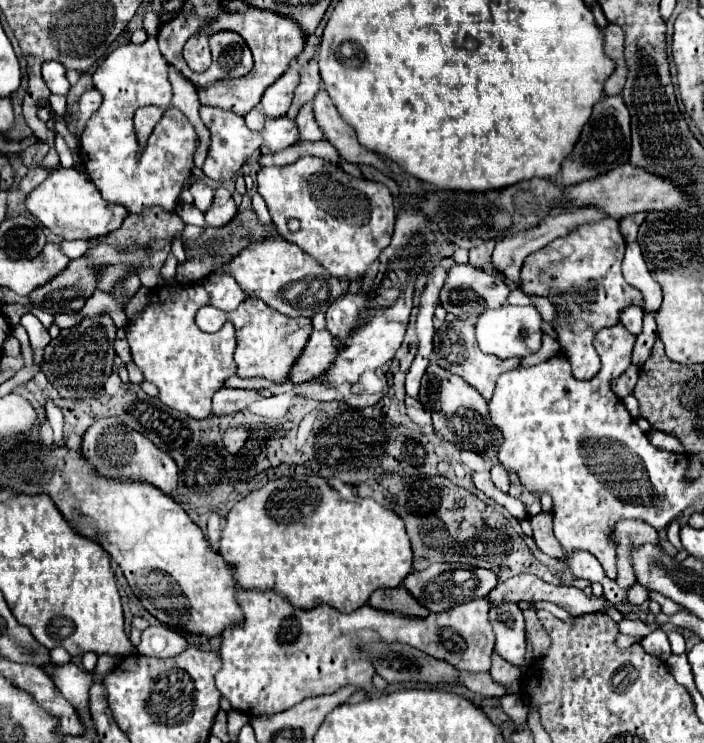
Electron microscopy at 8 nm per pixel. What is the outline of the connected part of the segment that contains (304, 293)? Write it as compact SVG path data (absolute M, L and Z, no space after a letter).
M268 238L244 250L236 256L230 264L214 270L216 274L228 272L232 274L238 284L250 294L264 300L268 306L276 308L284 316L308 316L312 318L316 312L328 310L328 294L338 298L340 294L348 292L348 280L336 280L336 276L328 276L312 256L300 252L296 244L290 244L282 238Z

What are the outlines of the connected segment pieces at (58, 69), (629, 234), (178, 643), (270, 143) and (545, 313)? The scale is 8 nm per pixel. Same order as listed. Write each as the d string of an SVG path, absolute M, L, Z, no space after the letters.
M48 60L44 66L42 66L42 78L46 82L46 86L50 88L52 94L68 94L70 90L70 84L66 80L66 68L56 62L56 60Z
M646 212L632 214L632 216L626 216L626 218L620 220L620 232L622 232L622 236L624 236L626 242L634 242L636 240L638 228L644 222L644 218L646 218Z
M150 626L142 632L142 642L138 646L138 654L156 656L156 658L172 658L184 648L190 646L190 640L176 628L168 626Z
M286 116L276 118L276 120L266 118L266 124L264 124L264 130L260 132L260 136L264 140L264 146L270 152L284 150L284 148L288 148L288 146L292 146L292 144L296 144L300 140L296 122L288 120Z
M528 295L528 297L531 299L535 307L537 307L538 311L540 312L542 318L553 325L554 318L556 316L556 310L554 306L551 304L548 298L540 297L540 296L534 296L534 295Z

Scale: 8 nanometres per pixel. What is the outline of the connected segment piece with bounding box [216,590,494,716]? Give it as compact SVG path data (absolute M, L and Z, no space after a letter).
M238 590L236 600L244 612L244 624L232 626L222 632L222 670L216 674L216 688L224 698L230 700L232 708L246 712L248 716L272 716L276 712L284 712L294 704L302 702L310 696L334 694L344 686L358 686L366 692L372 690L374 668L364 658L366 652L360 650L362 644L386 640L386 642L404 642L408 646L416 646L418 650L446 660L448 664L468 670L468 672L486 672L490 670L490 654L494 650L494 632L488 620L488 600L478 598L468 604L458 604L448 612L430 614L428 618L404 618L390 612L380 612L370 606L362 606L352 614L342 614L330 606L316 606L312 610L294 608L282 594L278 592L252 592Z

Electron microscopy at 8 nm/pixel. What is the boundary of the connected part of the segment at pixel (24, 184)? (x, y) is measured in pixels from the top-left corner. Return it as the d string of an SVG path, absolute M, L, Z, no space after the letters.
M32 168L32 170L28 170L28 174L22 178L22 182L20 182L20 190L22 192L32 192L40 182L44 182L46 178L48 178L48 174L50 172L46 172L44 168Z

